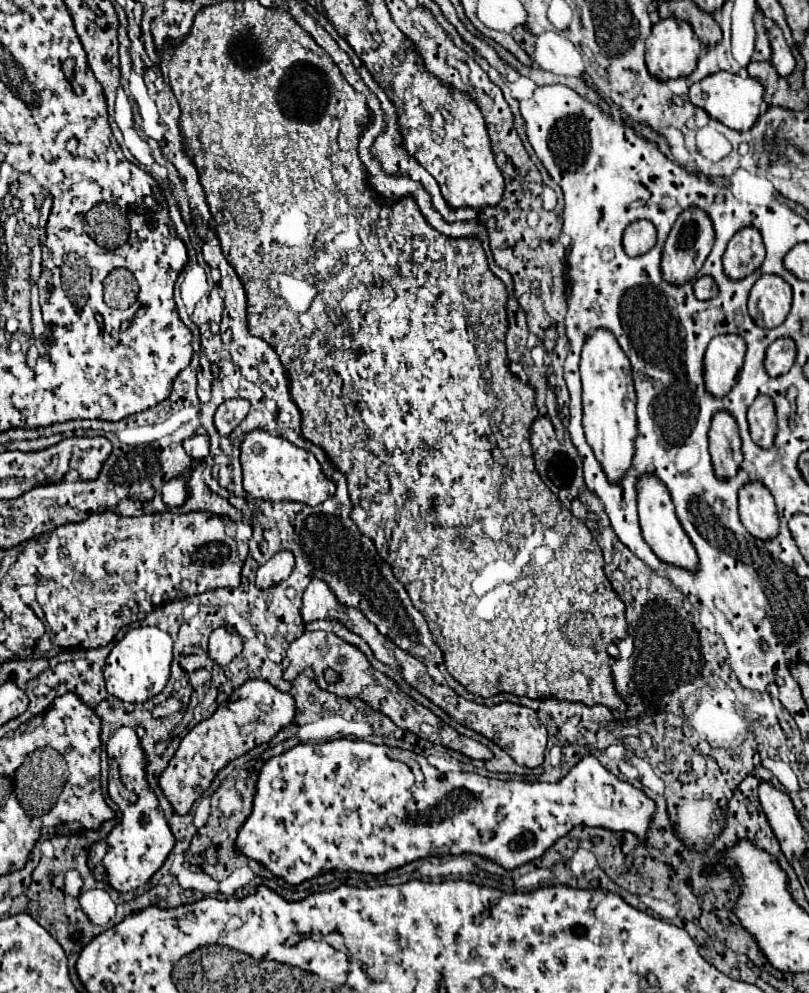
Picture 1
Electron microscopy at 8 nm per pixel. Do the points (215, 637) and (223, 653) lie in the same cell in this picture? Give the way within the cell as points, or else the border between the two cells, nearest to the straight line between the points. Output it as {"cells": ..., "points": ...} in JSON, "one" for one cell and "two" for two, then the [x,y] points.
{"cells":"one","points":[[224,651]]}

